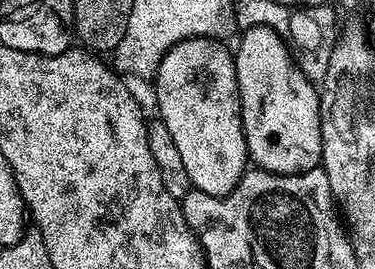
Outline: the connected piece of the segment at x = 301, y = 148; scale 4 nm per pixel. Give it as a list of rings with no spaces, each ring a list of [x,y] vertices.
[[[264,26],[243,30],[240,46],[235,46],[236,82],[240,94],[240,122],[248,148],[249,162],[268,173],[304,173],[320,165],[322,135],[320,134],[320,94],[317,86],[294,64],[283,40]]]

